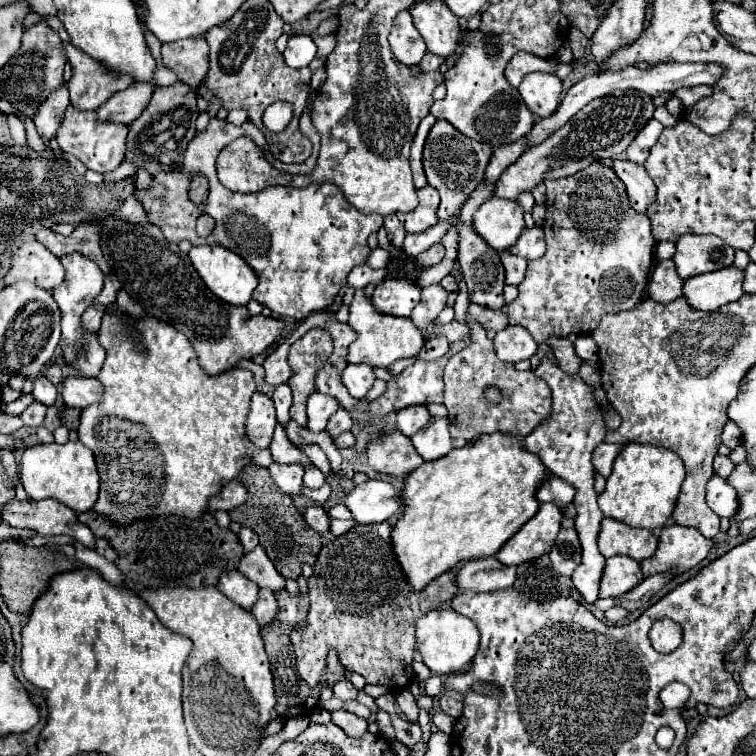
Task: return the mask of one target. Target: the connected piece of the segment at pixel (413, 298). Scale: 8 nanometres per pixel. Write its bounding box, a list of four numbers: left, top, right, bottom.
[371,279,421,317]

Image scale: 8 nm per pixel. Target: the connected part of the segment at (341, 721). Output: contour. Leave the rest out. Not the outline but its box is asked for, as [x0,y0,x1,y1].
[331,711,367,737]

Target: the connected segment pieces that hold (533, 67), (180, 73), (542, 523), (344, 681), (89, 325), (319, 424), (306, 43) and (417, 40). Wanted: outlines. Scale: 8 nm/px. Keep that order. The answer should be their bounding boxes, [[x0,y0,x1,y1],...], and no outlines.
[[505,51,557,87],[161,37,209,87],[495,503,563,565],[333,677,357,699],[81,305,105,333],[307,393,341,433],[283,35,317,69],[389,11,427,65]]

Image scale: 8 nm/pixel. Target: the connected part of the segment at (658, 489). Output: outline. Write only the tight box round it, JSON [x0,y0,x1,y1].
[599,443,683,527]

